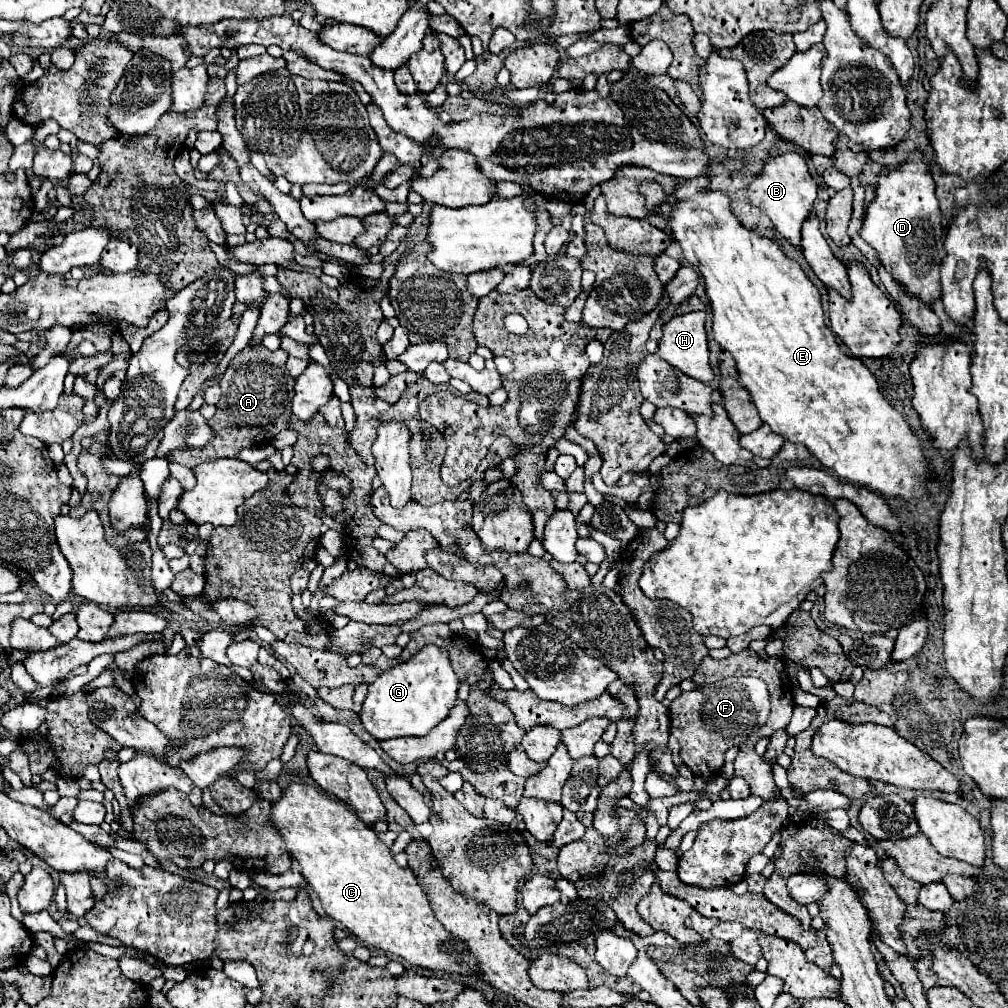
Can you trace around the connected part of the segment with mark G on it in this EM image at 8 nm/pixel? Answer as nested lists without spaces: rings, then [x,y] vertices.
[[[425,645],[409,661],[399,663],[381,673],[371,685],[359,713],[363,727],[375,739],[393,739],[409,735],[425,735],[439,725],[457,701],[459,679],[451,667],[447,649]]]

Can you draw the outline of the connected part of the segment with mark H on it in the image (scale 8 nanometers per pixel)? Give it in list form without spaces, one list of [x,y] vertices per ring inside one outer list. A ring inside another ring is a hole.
[[[693,311],[693,313],[685,313],[685,315],[669,319],[663,325],[663,337],[659,341],[659,355],[669,365],[679,369],[681,373],[697,381],[711,383],[715,379],[715,373],[713,373],[713,367],[709,365],[709,343],[707,343],[707,331],[705,331],[705,317],[707,317],[705,311]]]

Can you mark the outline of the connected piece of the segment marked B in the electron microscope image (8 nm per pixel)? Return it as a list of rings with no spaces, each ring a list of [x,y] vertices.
[[[785,151],[779,155],[769,155],[763,161],[759,175],[751,179],[747,185],[747,195],[751,205],[761,209],[775,225],[775,229],[791,243],[799,247],[801,241],[801,225],[813,211],[813,203],[817,199],[817,183],[809,173],[807,161],[799,151]]]

